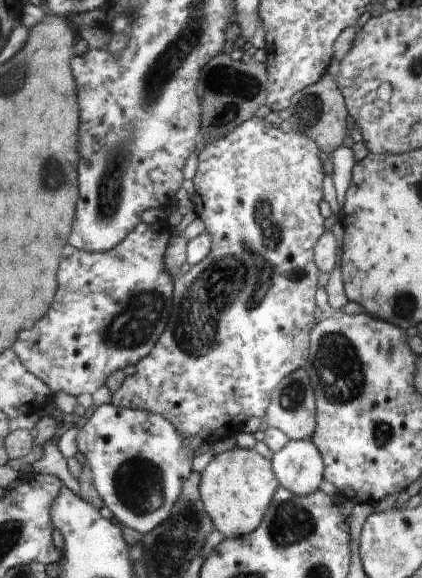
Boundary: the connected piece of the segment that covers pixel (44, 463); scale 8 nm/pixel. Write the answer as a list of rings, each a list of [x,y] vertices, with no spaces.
[[[56,438],[48,440],[44,444],[44,455],[33,467],[36,474],[52,474],[58,476],[66,486],[79,495],[79,482],[70,472],[68,458],[64,457],[64,453],[60,451]]]

